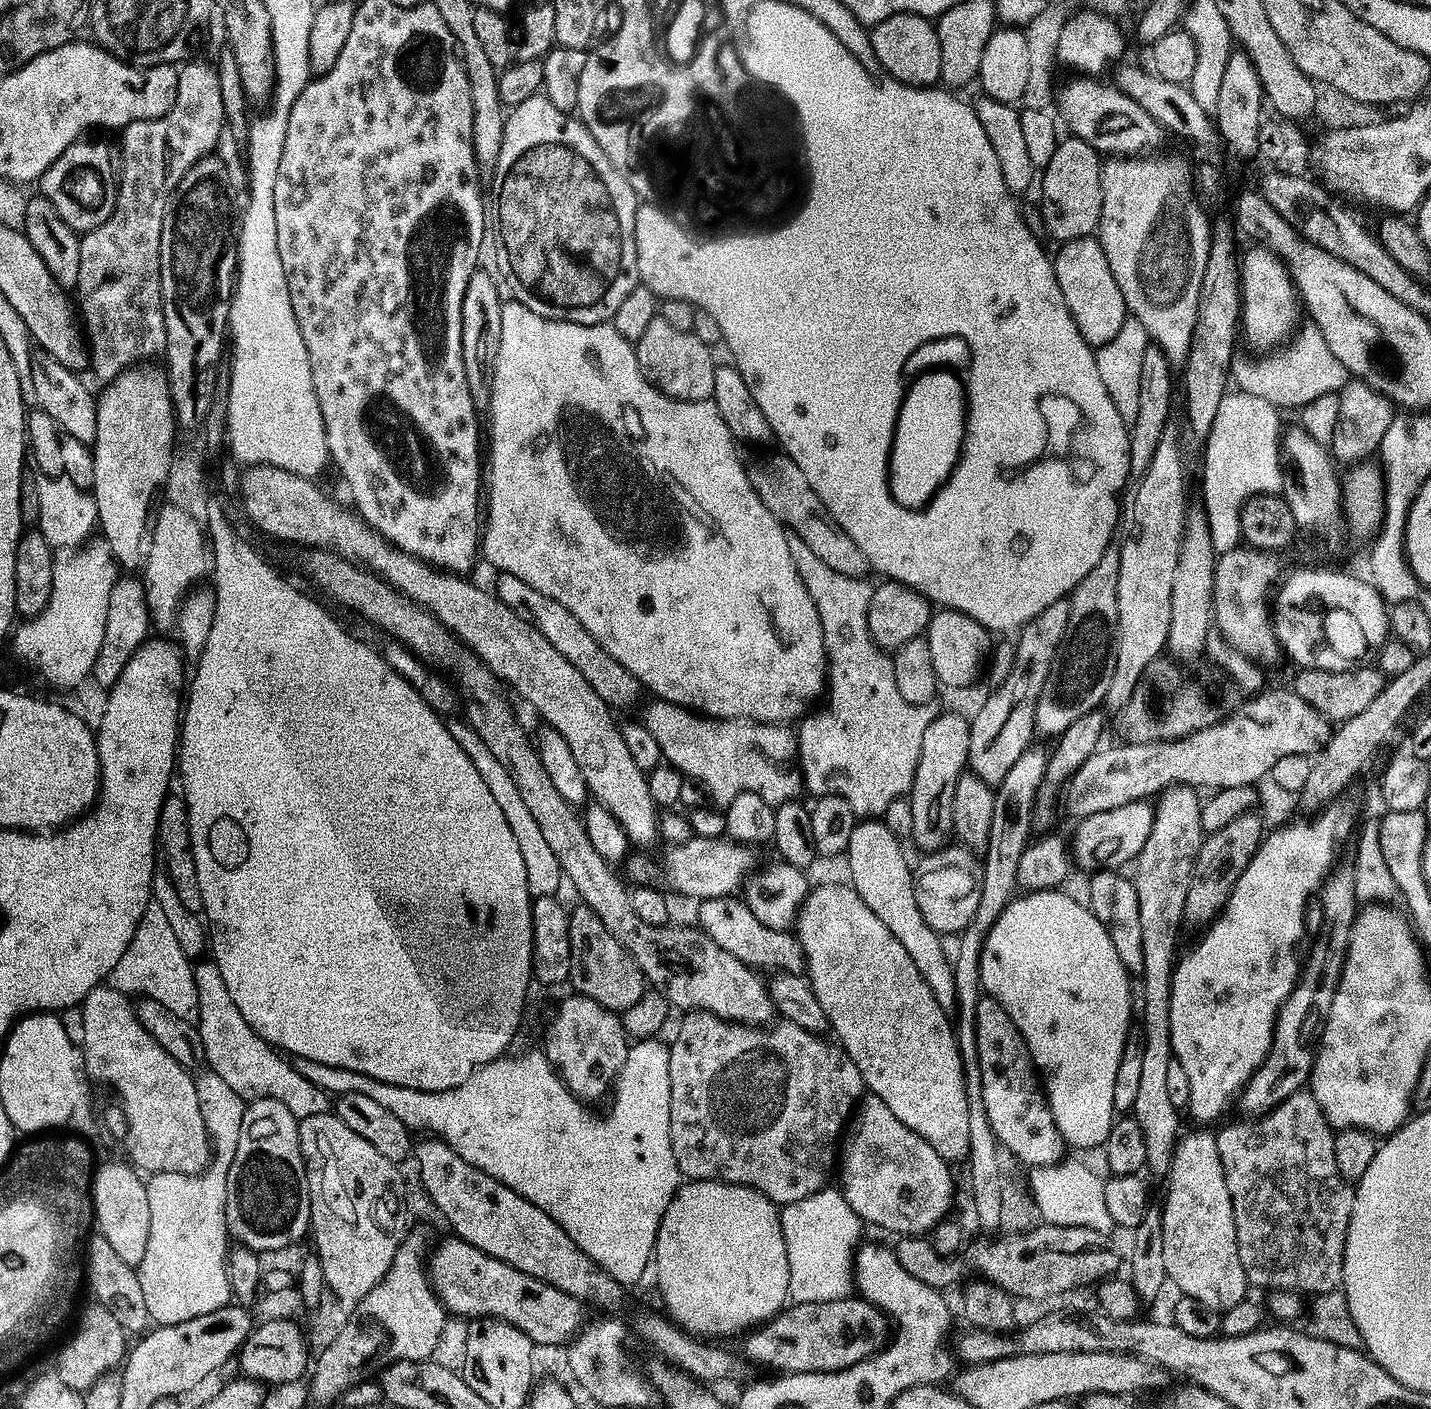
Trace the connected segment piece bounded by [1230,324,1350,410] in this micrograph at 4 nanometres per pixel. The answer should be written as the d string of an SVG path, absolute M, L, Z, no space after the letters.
M1313 324L1305 325L1287 347L1269 356L1269 360L1260 361L1237 359L1230 376L1239 391L1266 398L1266 402L1281 410L1302 410L1318 402L1318 398L1340 394L1350 381L1346 366L1334 358L1334 350L1326 346L1326 338Z

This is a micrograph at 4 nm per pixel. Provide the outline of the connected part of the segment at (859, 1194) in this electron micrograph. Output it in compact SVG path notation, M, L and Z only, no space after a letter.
M865 1095L860 1102L860 1107L858 1112L861 1112L862 1118L858 1126L858 1132L852 1140L852 1144L846 1154L846 1160L844 1162L844 1172L842 1174L842 1180L844 1186L842 1185L842 1193L846 1200L849 1202L849 1206L855 1210L859 1218L863 1223L867 1225L878 1226L888 1232L898 1234L904 1238L914 1238L917 1236L924 1236L931 1233L938 1227L939 1224L945 1221L945 1218L949 1215L948 1210L952 1206L952 1194L954 1192L954 1182L950 1174L949 1163L944 1161L943 1158L934 1150L932 1144L928 1144L922 1139L916 1132L910 1131L908 1127L898 1117L893 1114L889 1107L886 1106L881 1099L874 1095Z

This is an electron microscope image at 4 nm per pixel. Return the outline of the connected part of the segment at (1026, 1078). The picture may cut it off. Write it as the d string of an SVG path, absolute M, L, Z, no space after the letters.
M984 998L977 1006L976 1018L977 1050L984 1079L984 1096L986 1114L989 1115L990 1126L1001 1145L1006 1146L1024 1164L1032 1164L1033 1169L1055 1168L1065 1159L1066 1145L1064 1136L1052 1116L1049 1098L1045 1089L1036 1081L1037 1069L1034 1067L1028 1044L1020 1032L1018 1025L1012 1021L1012 1015L1000 1005L999 1000Z

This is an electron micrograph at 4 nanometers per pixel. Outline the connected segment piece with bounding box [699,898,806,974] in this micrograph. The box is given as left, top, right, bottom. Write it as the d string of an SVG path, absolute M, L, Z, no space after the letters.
M729 898L727 900L703 901L704 917L701 918L699 927L705 936L722 946L734 958L748 965L753 970L760 968L781 968L784 974L796 974L805 967L806 957L804 948L795 935L786 932L775 932L770 930L758 918L754 918L751 908L740 898Z

